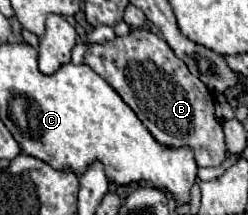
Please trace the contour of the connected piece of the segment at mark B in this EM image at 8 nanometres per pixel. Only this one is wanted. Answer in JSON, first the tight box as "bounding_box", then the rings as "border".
{"bounding_box":[85,29,227,167],"border":[[[131,29],[131,33],[125,37],[115,37],[107,43],[91,43],[85,51],[85,63],[121,95],[121,99],[135,111],[135,115],[159,143],[167,147],[189,145],[195,151],[199,167],[215,167],[227,159],[225,137],[221,123],[215,119],[211,91],[207,91],[207,87],[203,87],[203,83],[199,83],[199,79],[187,71],[187,65],[171,51],[171,47],[167,47],[163,37],[149,29]]]}

